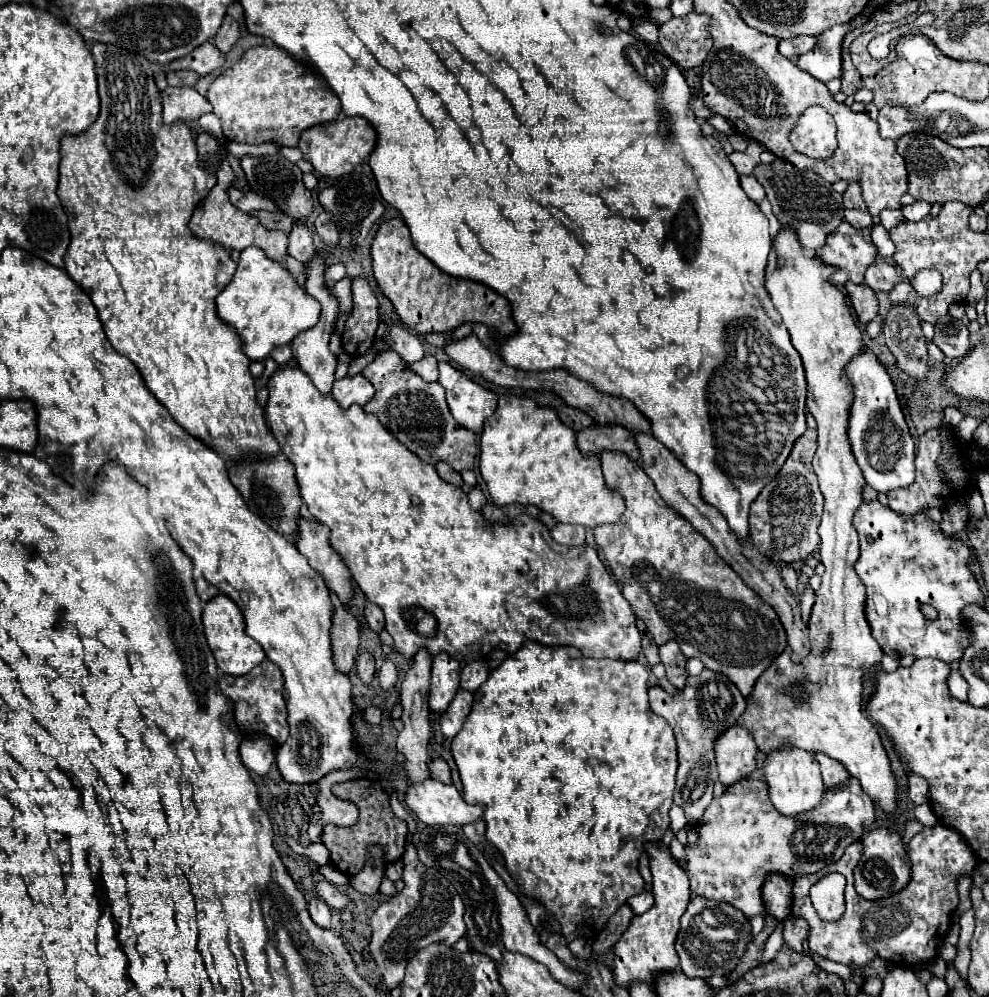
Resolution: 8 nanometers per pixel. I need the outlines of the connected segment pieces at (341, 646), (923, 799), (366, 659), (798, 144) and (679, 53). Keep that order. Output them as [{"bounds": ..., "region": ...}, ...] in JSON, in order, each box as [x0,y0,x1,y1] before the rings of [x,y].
[{"bounds":[331,593,359,673],"region":[[[331,593],[331,601],[335,607],[333,627],[331,627],[335,663],[339,671],[349,673],[359,653],[359,623],[335,593]]]},{"bounds":[909,775,929,805],"region":[[[909,775],[909,797],[915,805],[923,805],[929,801],[929,787],[923,777]]]},{"bounds":[357,653,375,683],"region":[[[361,653],[357,657],[357,673],[363,683],[371,683],[375,677],[375,657],[371,653]]]},{"bounds":[789,107,837,161],"region":[[[821,107],[805,109],[789,131],[789,141],[801,155],[821,161],[829,159],[837,149],[833,117],[829,117]]]},{"bounds":[659,11,713,67],"region":[[[695,11],[683,17],[673,17],[669,23],[659,27],[659,43],[677,67],[699,67],[713,45],[709,17]]]}]

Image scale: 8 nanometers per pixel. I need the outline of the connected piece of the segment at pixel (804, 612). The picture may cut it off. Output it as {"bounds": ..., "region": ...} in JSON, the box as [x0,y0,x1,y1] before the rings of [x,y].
{"bounds":[800,588,815,624],"region":[[[808,588],[800,596],[801,619],[805,624],[808,624],[814,603],[815,592],[811,588]]]}

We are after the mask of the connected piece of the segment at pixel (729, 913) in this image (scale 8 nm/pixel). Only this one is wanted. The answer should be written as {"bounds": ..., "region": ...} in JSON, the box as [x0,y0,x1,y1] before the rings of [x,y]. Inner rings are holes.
{"bounds":[675,897,753,977],"region":[[[693,897],[685,915],[681,917],[681,931],[677,935],[675,949],[681,959],[681,971],[687,977],[711,977],[727,975],[739,963],[747,943],[753,939],[749,919],[729,903],[709,901]]]}

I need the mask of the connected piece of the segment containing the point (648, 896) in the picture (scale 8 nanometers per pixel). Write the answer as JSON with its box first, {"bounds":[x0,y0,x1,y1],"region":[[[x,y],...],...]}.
{"bounds":[629,891,655,915],"region":[[[643,891],[641,895],[635,895],[635,897],[629,899],[629,905],[635,911],[635,915],[641,915],[641,913],[649,911],[653,907],[653,903],[655,903],[655,899],[653,899],[651,891]]]}

